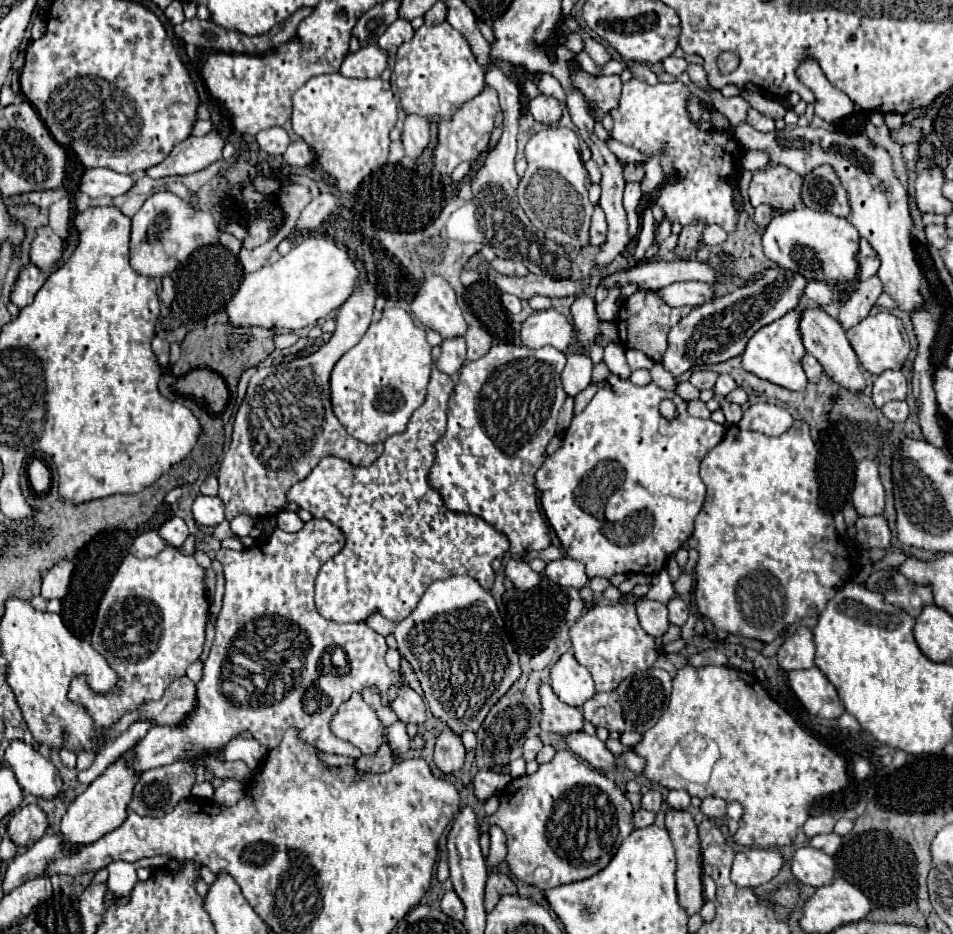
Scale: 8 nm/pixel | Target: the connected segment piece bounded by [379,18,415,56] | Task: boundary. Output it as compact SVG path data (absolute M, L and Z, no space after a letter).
M399 18L399 20L395 20L395 22L385 30L385 34L379 38L379 48L385 50L389 56L395 56L397 48L399 48L401 44L409 42L413 36L415 36L415 30L413 30L411 22Z

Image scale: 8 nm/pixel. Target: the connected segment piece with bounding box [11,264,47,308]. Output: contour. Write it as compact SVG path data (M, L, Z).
M29 264L17 278L15 288L11 292L11 302L17 304L19 308L25 308L33 302L35 294L39 292L39 288L45 284L47 276L33 264Z

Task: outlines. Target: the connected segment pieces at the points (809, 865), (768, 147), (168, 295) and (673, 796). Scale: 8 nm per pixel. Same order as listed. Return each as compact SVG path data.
M807 846L807 848L799 848L793 854L791 870L801 884L819 888L819 886L829 886L833 882L837 866L833 856Z
M715 90L711 96L713 96L713 108L717 108L729 120L729 124L733 126L733 136L743 150L767 152L771 164L783 164L793 172L797 172L799 176L807 176L811 170L823 164L833 166L851 202L849 222L857 228L861 238L869 240L869 244L877 250L881 258L881 268L877 276L883 282L883 290L905 312L911 312L923 304L923 298L919 296L921 268L917 264L917 256L911 240L913 220L909 214L907 192L905 186L899 182L893 168L893 158L885 148L877 146L865 134L851 136L839 130L825 130L825 128L811 128L811 126L759 132L747 122L750 106L741 96L723 98L719 90Z
M170 275L164 276L162 278L162 291L159 295L160 300L170 308L174 298L175 298L174 282Z
M671 790L667 796L667 804L669 804L669 808L685 810L691 804L691 796L685 790Z

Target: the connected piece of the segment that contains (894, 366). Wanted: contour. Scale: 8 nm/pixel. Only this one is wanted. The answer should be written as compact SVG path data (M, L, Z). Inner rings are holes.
M881 310L877 316L867 316L863 322L859 322L857 326L847 330L847 340L853 346L861 366L871 372L871 374L881 374L883 370L901 370L911 348L909 344L903 340L901 334L901 320L897 316L893 316L887 310Z

